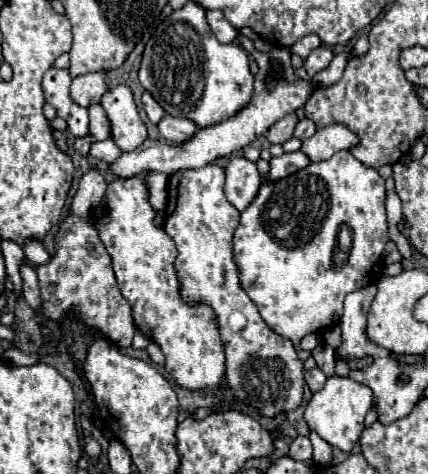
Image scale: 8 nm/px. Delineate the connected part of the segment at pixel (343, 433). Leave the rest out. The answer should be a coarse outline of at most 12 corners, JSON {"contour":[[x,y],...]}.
{"contour":[[330,377],[304,419],[332,447],[352,451],[372,391]]}

